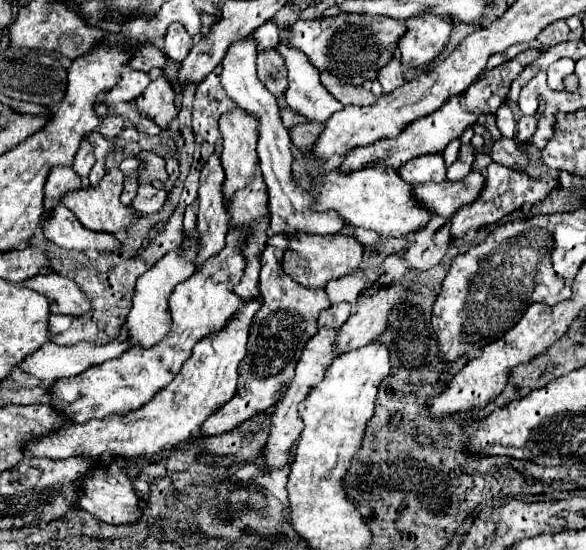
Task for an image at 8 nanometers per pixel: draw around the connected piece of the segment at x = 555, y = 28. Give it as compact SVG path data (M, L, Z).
M554 21L544 29L544 33L538 35L538 39L544 47L554 47L558 43L568 41L568 33L570 33L570 29L568 29L566 21Z

